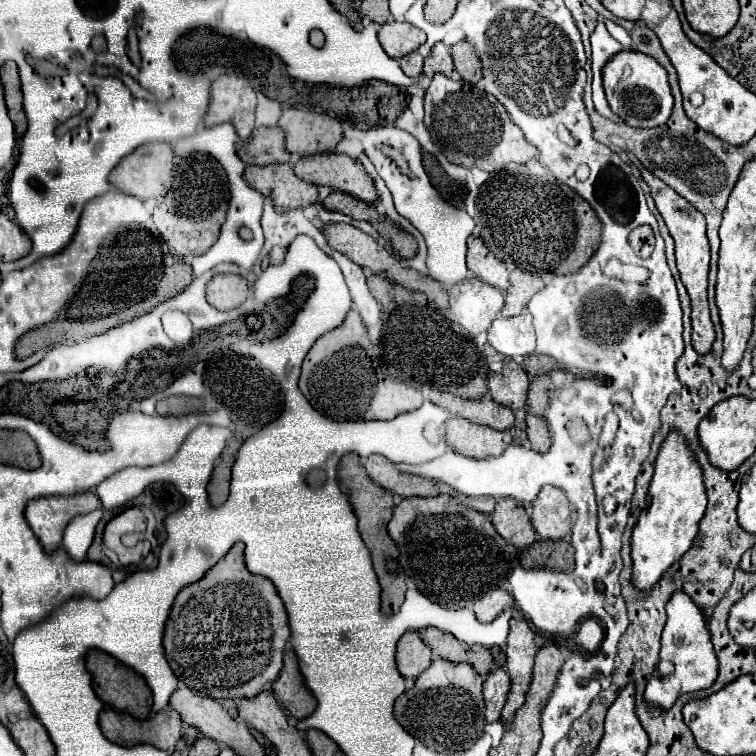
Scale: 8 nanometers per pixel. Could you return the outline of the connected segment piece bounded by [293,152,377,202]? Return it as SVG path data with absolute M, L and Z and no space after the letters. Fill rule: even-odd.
M323 152L303 156L297 164L293 164L293 172L305 182L317 186L331 186L333 190L347 192L365 202L377 200L373 180L365 172L363 164L347 154Z

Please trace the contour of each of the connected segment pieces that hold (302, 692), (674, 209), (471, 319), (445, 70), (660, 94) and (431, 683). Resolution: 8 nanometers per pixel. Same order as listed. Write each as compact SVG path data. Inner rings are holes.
M293 650L285 652L285 666L279 674L279 680L273 682L273 694L279 700L279 704L297 720L307 718L317 706L315 696L305 686L303 674L299 672L299 666L297 666L297 656Z
M641 170L647 186L651 188L651 196L655 200L655 206L659 214L663 216L669 234L675 240L675 258L677 258L677 270L681 274L681 280L687 288L687 294L691 298L691 324L693 324L693 348L699 354L707 354L711 350L711 344L715 342L715 330L713 322L709 318L709 304L707 304L707 272L709 272L709 240L707 240L707 224L705 216L695 210L683 196L679 196L673 188L663 184L657 176L653 176L649 170Z
M469 278L449 290L449 310L471 336L487 332L503 304L503 292L479 278Z
M443 42L435 44L429 52L429 56L425 58L425 68L423 68L425 76L433 76L435 72L441 72L445 76L453 74L453 60L451 60L451 48L445 46Z
M623 50L615 54L603 68L603 88L611 110L633 128L655 128L669 120L673 94L667 82L665 68L643 52Z
M435 658L433 664L419 674L415 686L395 700L395 718L399 724L427 748L431 732L433 750L437 752L447 752L451 748L457 750L459 744L473 744L479 740L483 734L483 720L477 718L483 718L483 710L483 678L473 670L471 664L453 664L443 658ZM429 698L433 698L435 704L429 704Z

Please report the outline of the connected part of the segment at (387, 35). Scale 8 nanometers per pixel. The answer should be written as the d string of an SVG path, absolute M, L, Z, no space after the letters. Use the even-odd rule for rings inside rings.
M389 20L379 28L379 42L391 58L401 58L425 44L425 32L409 22Z

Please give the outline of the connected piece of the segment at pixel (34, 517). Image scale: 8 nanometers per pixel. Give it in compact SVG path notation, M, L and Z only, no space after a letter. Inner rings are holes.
M83 492L75 496L47 496L35 498L25 508L25 518L33 534L43 544L45 552L53 552L61 546L65 526L73 516L93 512L99 506L95 492Z

